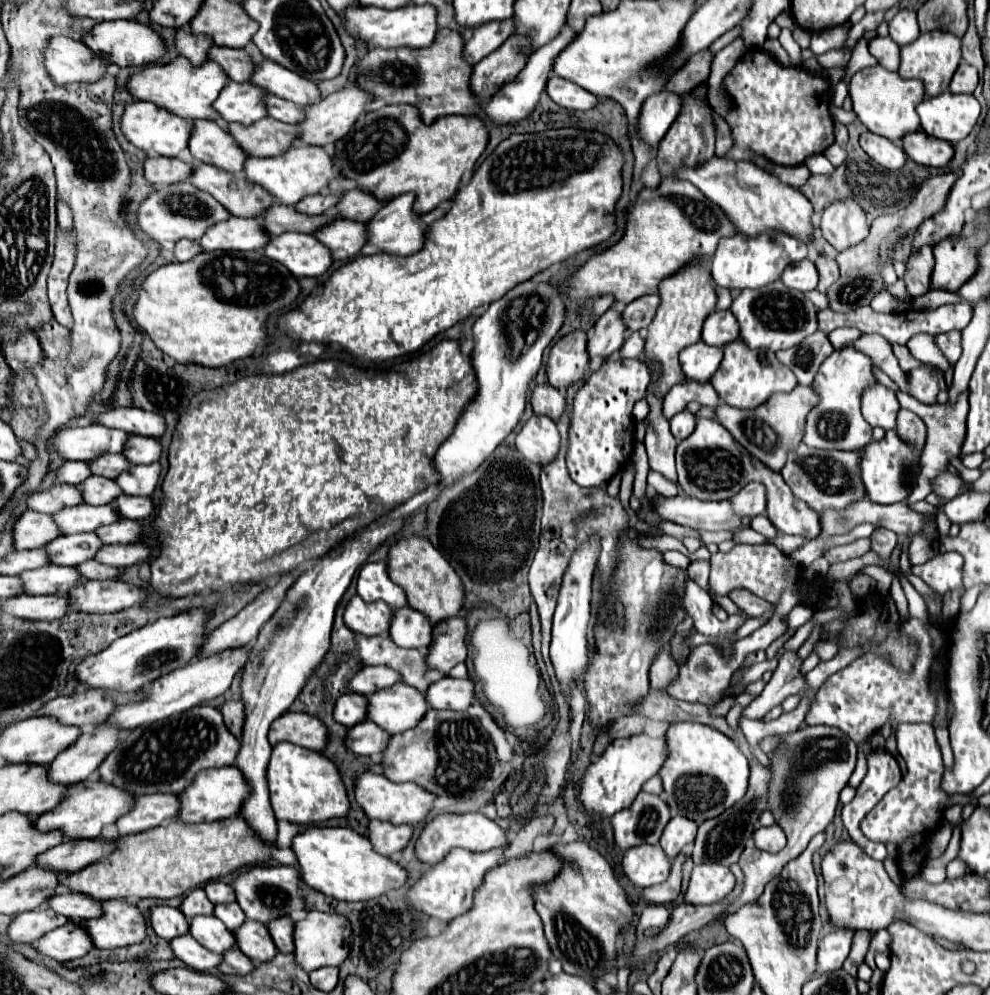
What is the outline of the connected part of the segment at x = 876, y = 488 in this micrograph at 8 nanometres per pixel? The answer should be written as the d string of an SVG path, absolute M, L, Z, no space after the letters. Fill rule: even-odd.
M888 430L886 436L880 442L870 442L860 450L860 478L864 484L864 490L872 502L878 504L894 504L906 500L910 494L906 480L902 476L902 470L906 470L910 464L918 462L918 454L914 454L896 434L896 430Z

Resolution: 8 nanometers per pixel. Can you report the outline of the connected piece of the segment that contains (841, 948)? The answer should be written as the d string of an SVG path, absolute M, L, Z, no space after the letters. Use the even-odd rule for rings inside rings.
M838 930L832 934L826 934L818 946L818 958L816 958L816 970L810 978L818 978L826 972L842 968L846 956L850 954L852 944L852 930Z

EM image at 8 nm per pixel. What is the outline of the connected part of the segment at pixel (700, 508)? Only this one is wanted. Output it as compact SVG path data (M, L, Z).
M660 496L650 498L654 512L662 520L676 522L698 530L736 530L740 518L730 510L730 502L702 502L690 496Z

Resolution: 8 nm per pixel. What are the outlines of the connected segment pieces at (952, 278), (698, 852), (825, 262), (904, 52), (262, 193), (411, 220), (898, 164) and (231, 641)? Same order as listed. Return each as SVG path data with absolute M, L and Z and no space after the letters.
M956 238L954 242L942 242L942 246L934 248L936 266L930 276L930 290L948 290L958 292L958 286L974 274L974 246L970 242L962 242Z
M752 764L750 768L750 786L748 792L744 794L742 800L738 800L730 810L722 812L720 816L702 822L698 828L696 836L696 846L694 846L694 864L704 864L704 862L716 862L722 866L732 866L738 862L742 850L744 850L744 840L754 832L754 824L760 816L760 812L766 808L766 790L768 790L768 770L760 764Z
M826 252L818 254L816 258L816 268L818 268L818 274L820 274L820 282L818 282L818 290L820 292L826 292L836 280L838 280L838 264L832 256L828 256Z
M930 32L930 34L920 34L918 40L914 40L910 46L902 46L900 48L900 70L898 74L902 78L916 78L924 82L924 90L926 96L938 96L942 92L948 90L950 80L954 70L958 68L960 62L960 40L954 38L952 34L946 32Z
M196 164L190 174L190 182L200 190L212 194L232 216L258 218L258 210L266 210L272 204L266 190L250 186L242 174L230 174L216 166Z
M400 194L388 200L372 220L366 222L366 244L392 256L408 256L422 248L426 226L410 212L414 194Z
M864 132L860 136L860 146L874 162L878 162L880 166L884 166L888 170L900 170L904 166L904 162L906 162L904 150L898 144L884 138L884 136Z
M292 574L282 576L274 588L264 590L254 602L250 602L234 618L230 618L228 622L220 624L214 632L210 632L200 646L198 658L208 654L220 654L224 650L250 646L250 642L254 642L254 638L258 636L258 630L266 624L266 620L270 620L270 614L274 614L274 610L280 606L292 582L294 582Z

